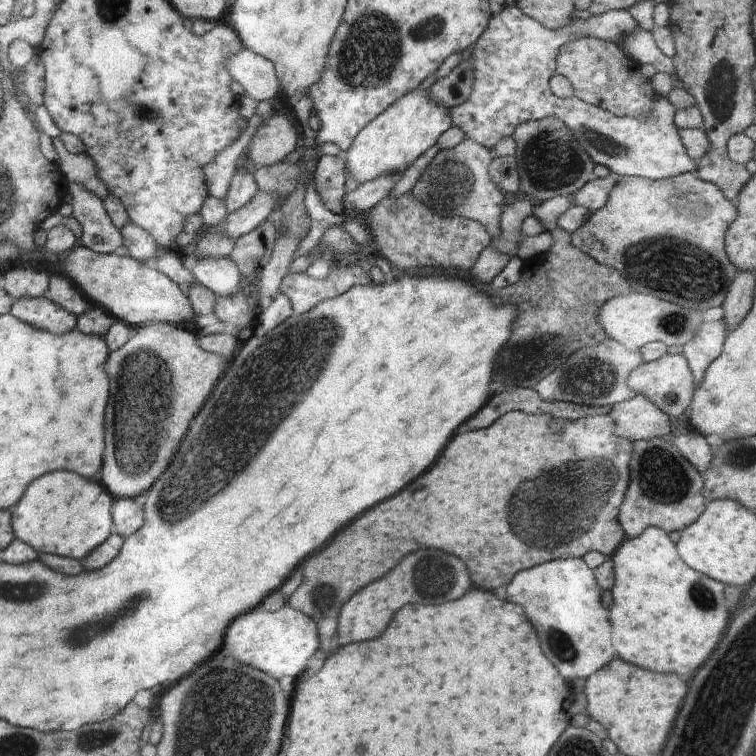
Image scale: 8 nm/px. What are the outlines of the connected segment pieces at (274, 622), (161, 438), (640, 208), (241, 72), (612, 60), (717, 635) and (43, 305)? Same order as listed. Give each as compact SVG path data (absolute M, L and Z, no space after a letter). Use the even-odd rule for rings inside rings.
M289 604L274 612L247 612L230 624L230 632L226 634L226 648L236 660L250 664L258 670L270 672L276 680L282 676L298 676L306 670L308 660L316 650L320 650L321 637L317 623L305 612L292 608Z
M168 323L144 324L133 330L124 346L109 355L110 376L114 376L114 384L110 384L110 412L106 412L106 472L102 472L99 482L114 496L133 499L146 493L164 474L196 414L196 408L200 410L226 370L226 364L224 357L196 346L196 338L188 330Z
M681 173L673 177L663 179L648 179L642 177L623 175L614 186L614 190L610 192L610 198L608 198L608 204L600 210L590 213L581 226L572 233L573 243L578 245L578 248L582 249L582 252L587 252L594 260L597 260L602 265L606 265L608 268L617 268L618 272L625 277L626 282L630 284L631 290L635 293L643 295L652 295L668 302L673 302L682 306L682 308L700 308L704 313L704 310L722 306L726 295L729 294L730 287L732 286L734 279L740 274L740 270L732 261L729 260L729 254L726 249L725 236L729 230L729 227L737 219L737 207L736 203L730 201L725 193L720 188L710 181L704 181L699 176L693 173Z
M242 46L240 51L230 54L228 65L230 76L242 84L245 96L257 102L268 100L274 103L281 99L281 79L273 61Z
M582 37L560 47L556 58L555 72L565 76L570 81L574 89L574 97L591 105L600 106L600 108L604 108L619 117L640 118L640 116L646 116L648 112L652 112L654 103L657 102L657 94L650 84L652 80L642 73L640 67L640 64L623 49L618 48L617 44L600 40L600 38Z
M648 527L642 532L640 536L636 538L626 538L620 547L614 551L611 556L612 564L614 564L614 588L610 589L612 592L612 598L614 598L614 604L612 608L609 608L609 620L614 620L614 648L618 648L618 656L622 660L630 660L630 664L638 664L640 668L648 668L652 672L674 672L678 676L683 676L684 678L692 678L696 676L698 668L710 658L710 654L716 650L718 644L722 642L722 638L726 636L728 632L728 626L732 624L734 620L735 611L730 612L730 600L726 600L726 584L714 580L713 577L704 576L702 572L698 572L697 569L690 568L677 550L677 544L675 544L665 529L658 527Z
M46 296L17 299L12 310L14 316L34 325L34 328L60 334L66 334L76 328L74 314L66 312L61 305L54 304Z

